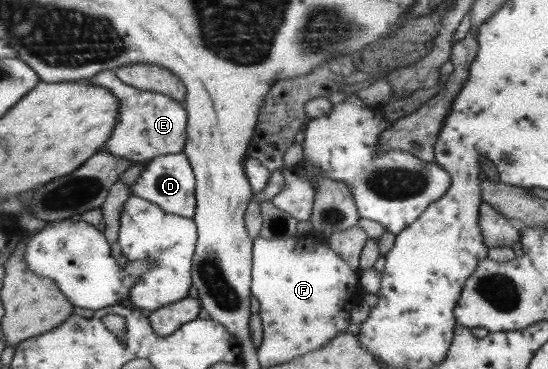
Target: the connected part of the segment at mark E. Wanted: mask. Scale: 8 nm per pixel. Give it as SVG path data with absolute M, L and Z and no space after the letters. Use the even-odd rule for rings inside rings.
M104 69L88 80L93 86L109 90L119 102L117 123L110 138L100 147L100 151L124 157L133 164L148 161L160 155L181 153L186 142L187 110L184 103L167 94L141 90L119 81L115 72Z

